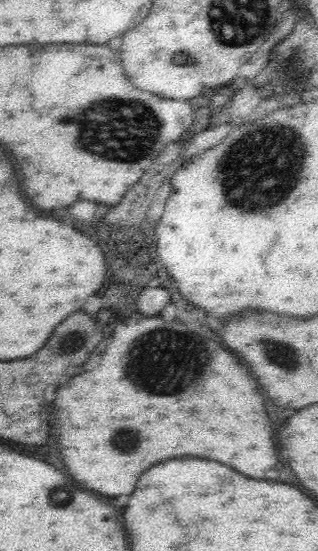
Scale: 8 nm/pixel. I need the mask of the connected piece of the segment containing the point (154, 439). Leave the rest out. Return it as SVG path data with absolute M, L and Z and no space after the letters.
M138 311L133 313L115 326L111 347L103 353L101 365L73 377L69 385L57 389L53 413L61 431L61 459L67 473L77 479L83 489L93 489L107 497L129 495L143 471L159 461L181 455L219 461L251 479L263 479L265 471L275 467L277 449L271 421L247 367L219 343L181 331L185 327L177 323L181 322L164 321L160 315L147 317Z

